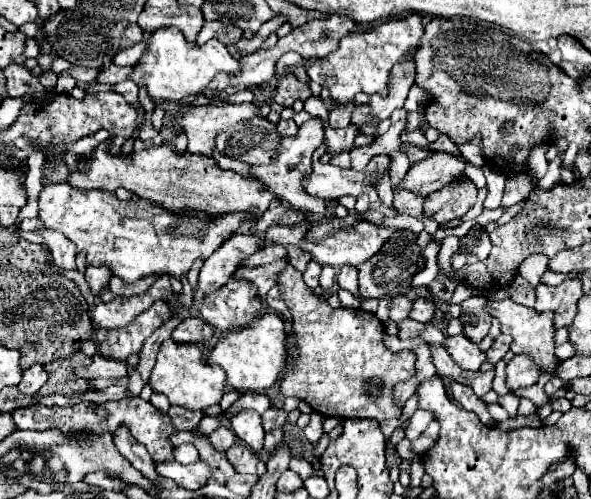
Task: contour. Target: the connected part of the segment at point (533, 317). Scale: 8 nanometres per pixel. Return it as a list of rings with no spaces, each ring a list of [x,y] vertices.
[[[511,298],[491,300],[487,310],[491,316],[499,318],[501,332],[513,336],[511,350],[515,354],[529,356],[535,364],[539,364],[541,370],[545,370],[551,376],[557,376],[557,368],[561,366],[561,360],[555,356],[555,324],[553,324],[555,314],[553,312],[537,312],[535,308],[527,308],[523,304],[517,304]]]

